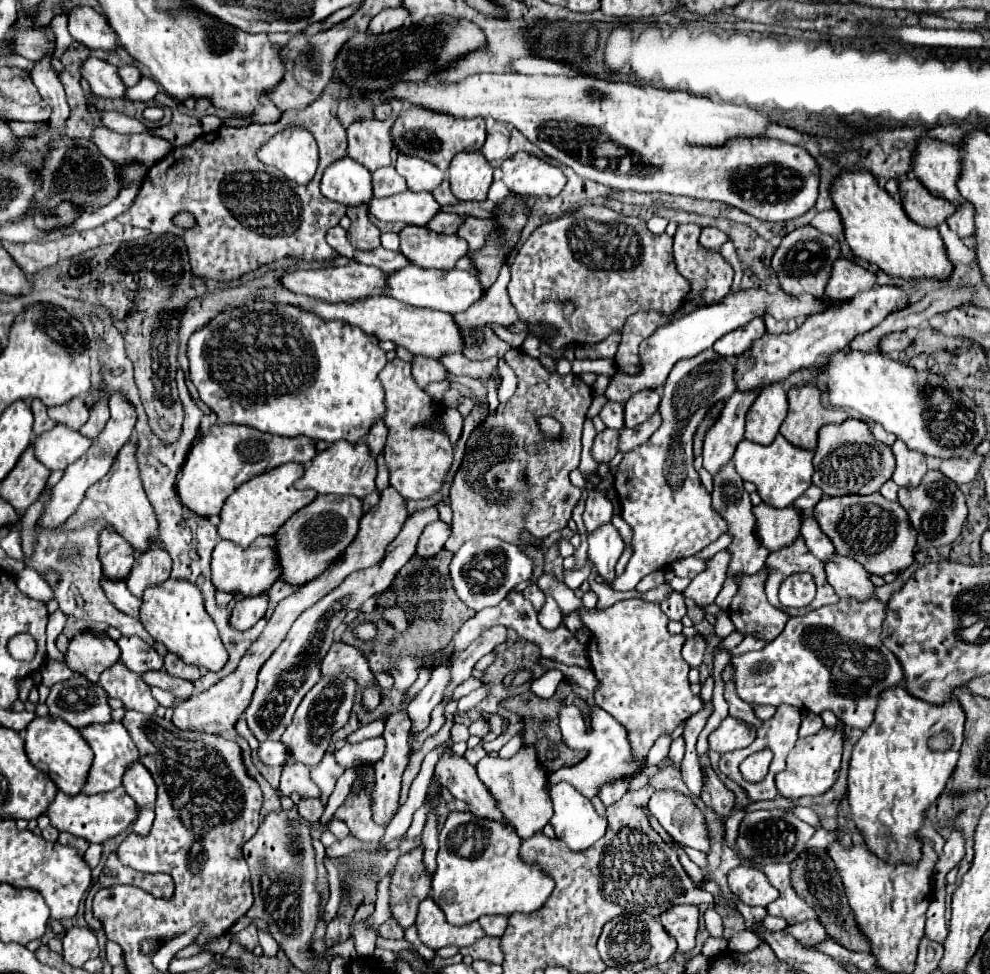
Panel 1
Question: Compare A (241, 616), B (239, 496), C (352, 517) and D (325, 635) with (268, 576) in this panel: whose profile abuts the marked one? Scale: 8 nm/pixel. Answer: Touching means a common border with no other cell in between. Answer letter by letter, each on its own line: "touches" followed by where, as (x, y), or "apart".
A: touches (254, 595)
B: touches (248, 545)
C: touches (277, 557)
D: apart

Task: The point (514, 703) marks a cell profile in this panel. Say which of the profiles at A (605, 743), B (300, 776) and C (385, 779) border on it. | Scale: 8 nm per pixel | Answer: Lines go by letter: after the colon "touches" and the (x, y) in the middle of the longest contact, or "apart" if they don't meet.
A: touches (566, 766)
B: apart
C: apart

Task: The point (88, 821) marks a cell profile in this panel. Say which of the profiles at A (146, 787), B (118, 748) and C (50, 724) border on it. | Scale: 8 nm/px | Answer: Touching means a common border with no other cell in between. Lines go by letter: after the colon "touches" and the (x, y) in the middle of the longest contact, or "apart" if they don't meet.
A: touches (130, 796)
B: touches (100, 792)
C: touches (67, 793)

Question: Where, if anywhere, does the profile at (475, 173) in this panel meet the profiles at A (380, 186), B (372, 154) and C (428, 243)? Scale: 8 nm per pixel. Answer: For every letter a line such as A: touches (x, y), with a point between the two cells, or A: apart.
A: apart
B: apart
C: apart

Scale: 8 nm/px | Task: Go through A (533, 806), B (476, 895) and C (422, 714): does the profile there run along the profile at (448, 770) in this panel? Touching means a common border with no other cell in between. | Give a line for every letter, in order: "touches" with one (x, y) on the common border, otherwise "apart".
A: touches (491, 793)
B: touches (486, 818)
C: apart

